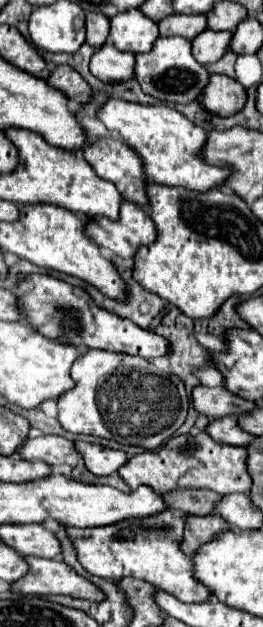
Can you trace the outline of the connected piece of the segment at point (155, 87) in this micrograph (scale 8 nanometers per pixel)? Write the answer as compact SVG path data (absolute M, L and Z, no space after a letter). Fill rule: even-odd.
M179 36L159 38L151 52L137 54L135 78L139 80L145 94L151 94L157 100L173 104L191 104L199 98L203 88L209 84L209 72L199 64L191 54L191 42Z

